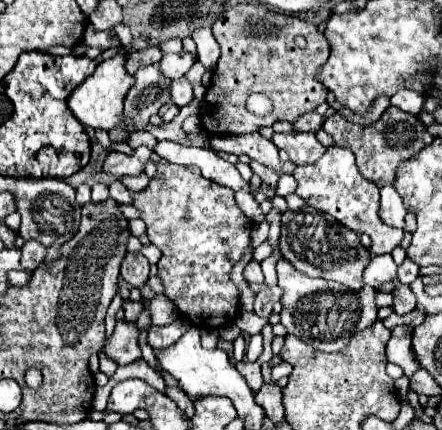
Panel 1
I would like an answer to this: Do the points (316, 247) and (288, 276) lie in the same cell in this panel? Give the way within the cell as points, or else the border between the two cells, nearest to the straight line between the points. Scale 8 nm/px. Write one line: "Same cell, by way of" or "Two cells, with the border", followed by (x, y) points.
Two cells, with the border (282, 255), (299, 272), (304, 272), (307, 276), (340, 282), (355, 292), (362, 290), (364, 285)

